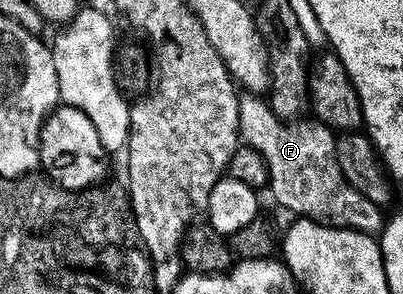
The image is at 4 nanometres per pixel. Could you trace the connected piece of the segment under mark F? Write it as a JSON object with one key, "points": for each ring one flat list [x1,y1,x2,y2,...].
{"points":[[245,94,239,99,239,136,248,147,259,150,259,154,263,154,263,162,267,162,267,170,269,171,269,182,267,185,268,191,273,191,273,196,286,208,289,212,294,212,292,215,297,218,308,218,317,221,318,224,332,224,334,228,350,228,356,232,367,232,370,234,380,233,383,227,382,209,375,202,371,202,367,198,363,198,363,194,359,194,349,185,347,178,343,178,343,170,337,161,337,136,332,128,325,124,321,124,316,118,298,118,292,122,280,120,271,109,268,103,260,95]]}

